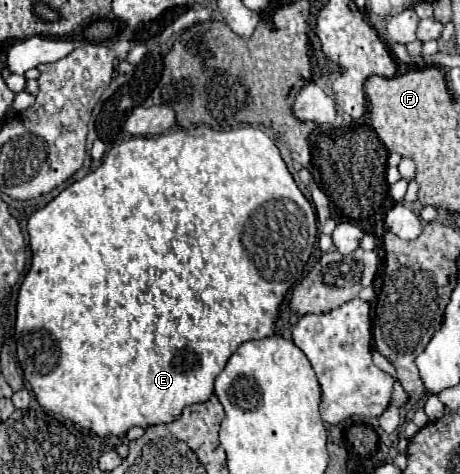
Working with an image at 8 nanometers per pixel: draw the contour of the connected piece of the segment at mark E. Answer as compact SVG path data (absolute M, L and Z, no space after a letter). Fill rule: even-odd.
M174 124L168 132L154 136L152 138L146 138L146 136L134 136L126 142L120 144L114 144L110 152L104 156L102 164L86 174L82 180L70 184L66 190L62 190L54 200L50 200L42 210L36 210L30 220L28 220L28 236L30 236L30 248L32 248L32 264L30 264L30 270L22 282L22 288L20 288L20 294L18 294L18 306L16 306L16 348L18 348L18 362L22 366L22 372L24 372L24 378L28 380L28 384L32 386L34 390L34 396L38 400L40 406L44 406L46 410L52 410L56 414L62 414L64 418L70 418L74 424L82 426L82 428L88 428L92 432L96 432L98 436L124 436L132 426L152 426L152 424L168 424L168 422L174 422L182 410L190 404L198 404L198 402L206 402L212 392L214 392L214 378L222 372L222 368L226 366L228 358L234 354L234 350L246 342L246 340L256 340L256 338L268 338L268 336L274 336L276 334L276 320L278 320L278 312L280 312L280 304L286 296L286 292L302 278L302 272L304 272L304 266L312 254L312 248L314 248L314 242L316 242L316 212L312 210L312 204L306 200L306 196L300 192L300 188L296 186L292 174L288 172L286 164L282 158L280 158L280 151L275 142L263 131L259 126L252 126L251 124L240 124L238 128L230 128L230 130L214 130L206 124L194 124L194 126L188 126L188 128L180 128L178 124Z

